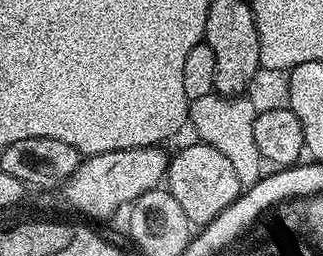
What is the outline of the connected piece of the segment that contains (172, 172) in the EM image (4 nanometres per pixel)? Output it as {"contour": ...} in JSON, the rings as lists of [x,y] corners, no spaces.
{"contour":[[[193,142],[187,148],[170,156],[170,166],[166,170],[165,183],[176,202],[180,202],[184,214],[188,214],[191,225],[201,226],[212,222],[243,191],[244,185],[236,174],[232,162],[220,154],[213,146]]]}

